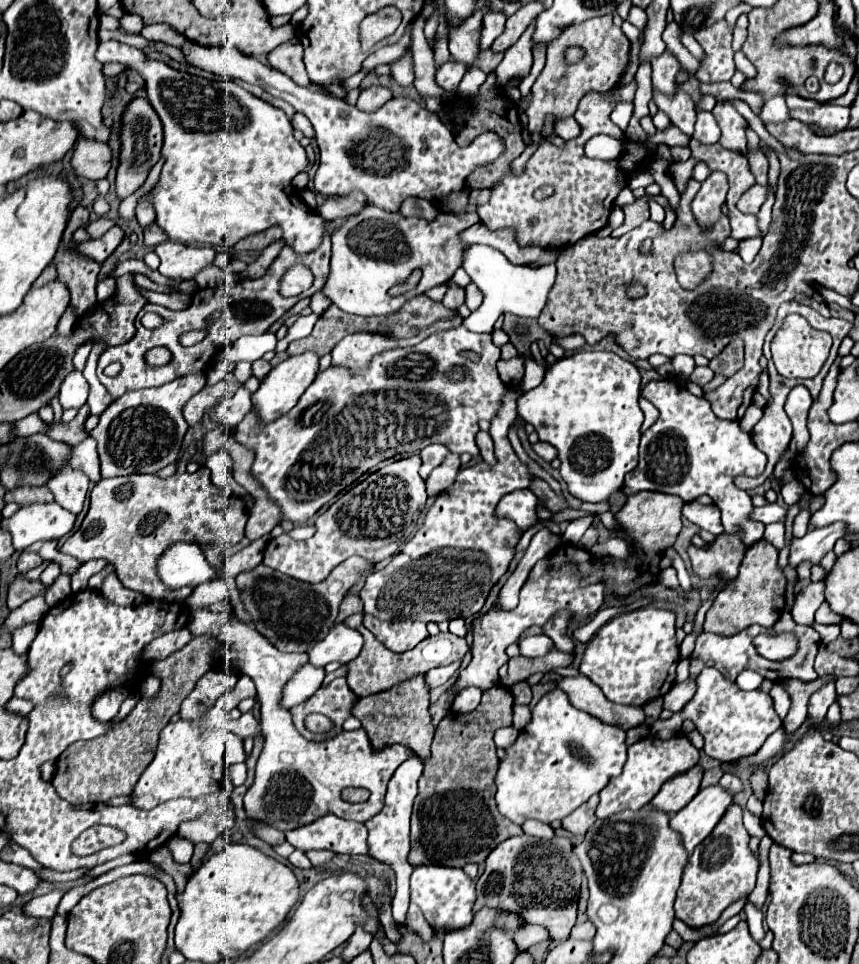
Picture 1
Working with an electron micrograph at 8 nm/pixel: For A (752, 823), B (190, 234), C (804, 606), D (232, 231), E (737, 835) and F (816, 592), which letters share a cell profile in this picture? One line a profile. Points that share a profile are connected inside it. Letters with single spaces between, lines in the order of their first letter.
A
B D
C F
E

